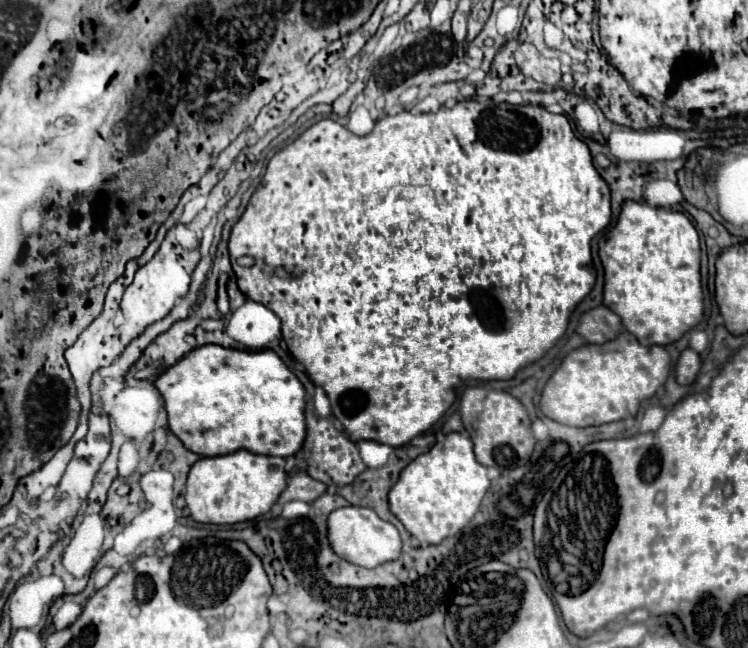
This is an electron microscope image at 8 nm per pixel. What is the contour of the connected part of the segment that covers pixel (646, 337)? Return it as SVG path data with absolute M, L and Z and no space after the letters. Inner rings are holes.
M624 202L616 226L600 240L600 260L604 266L604 304L614 310L628 332L642 344L668 346L680 340L704 316L704 298L700 282L700 236L694 224L676 210L652 208L642 202Z

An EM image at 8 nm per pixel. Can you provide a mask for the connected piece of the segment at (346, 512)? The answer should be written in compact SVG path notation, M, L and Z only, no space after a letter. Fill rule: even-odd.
M360 506L338 508L328 516L328 540L340 558L364 568L376 568L380 564L392 562L402 552L402 538L398 528L386 520L380 520L372 508Z

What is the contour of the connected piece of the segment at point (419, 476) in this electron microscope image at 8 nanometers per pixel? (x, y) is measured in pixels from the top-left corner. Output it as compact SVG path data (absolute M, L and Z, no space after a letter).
M452 432L442 444L416 456L400 472L398 482L390 490L390 508L414 538L426 544L440 544L472 520L488 488L488 468L476 462L470 436Z

